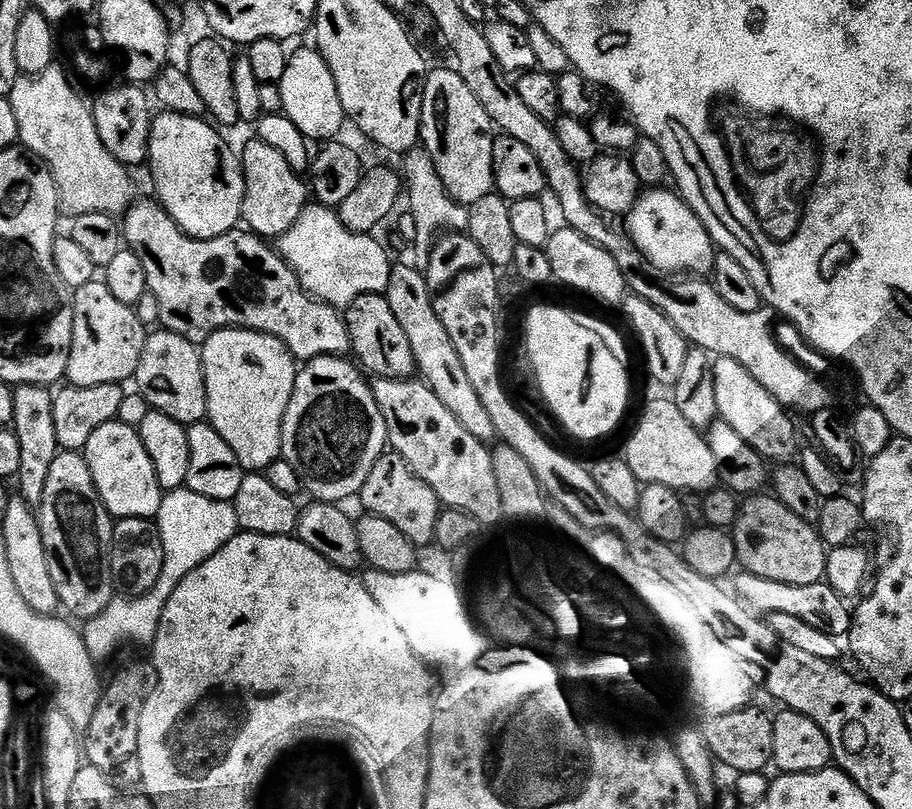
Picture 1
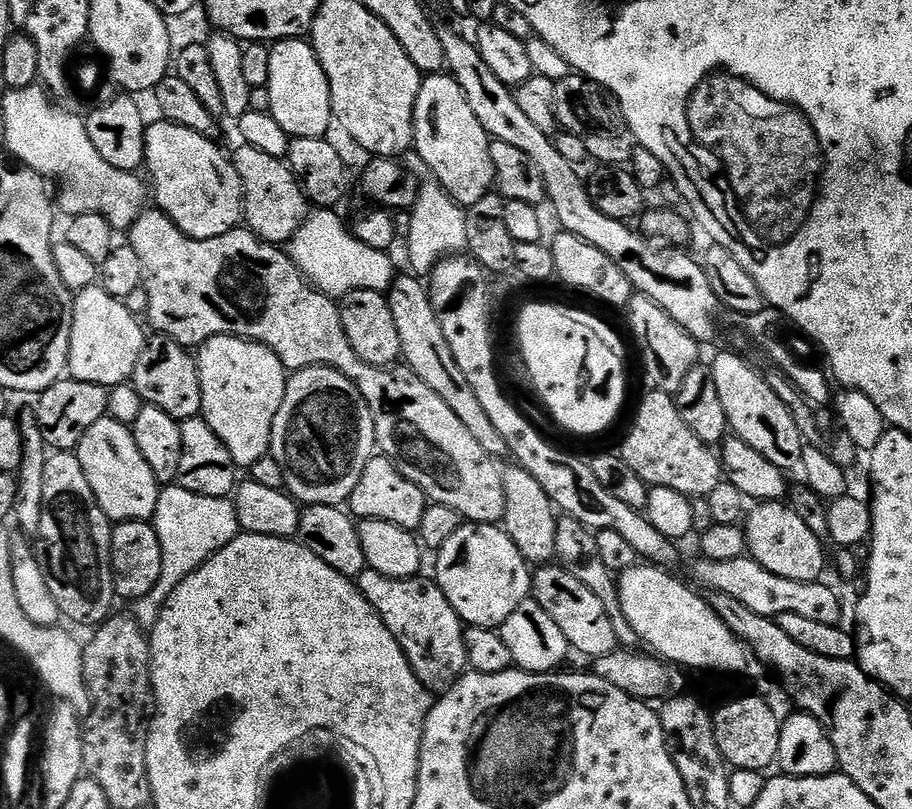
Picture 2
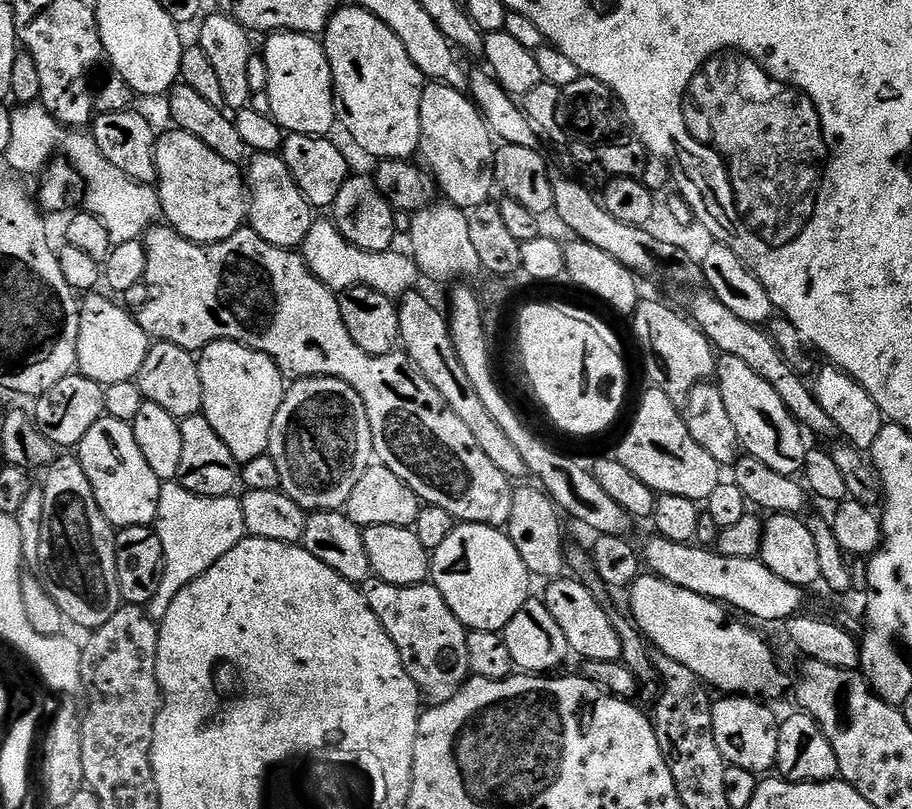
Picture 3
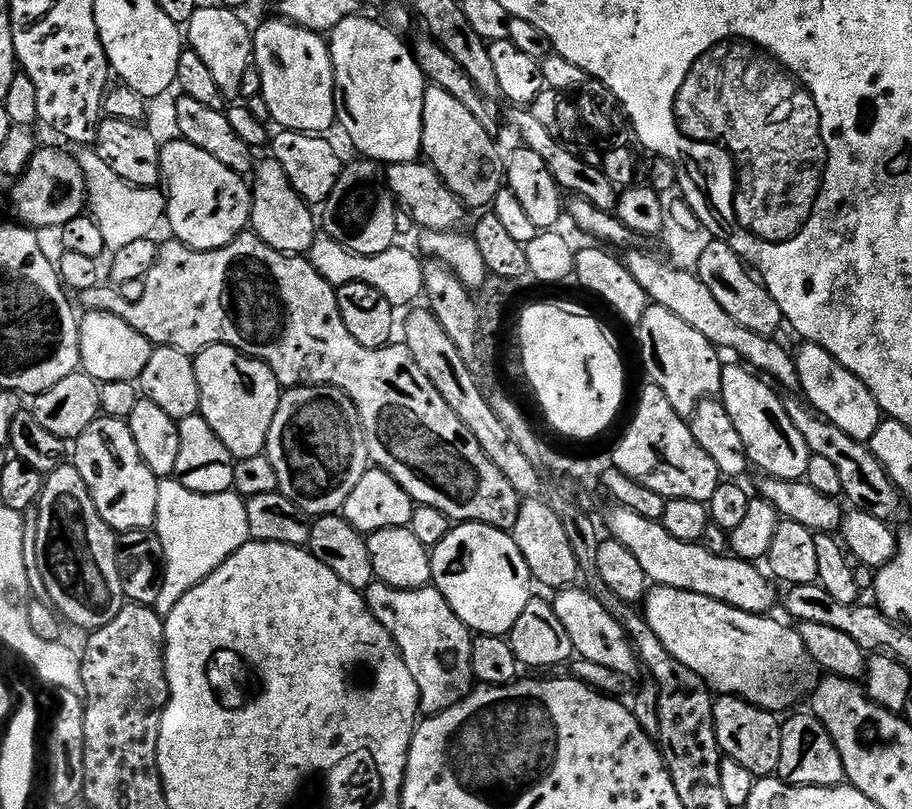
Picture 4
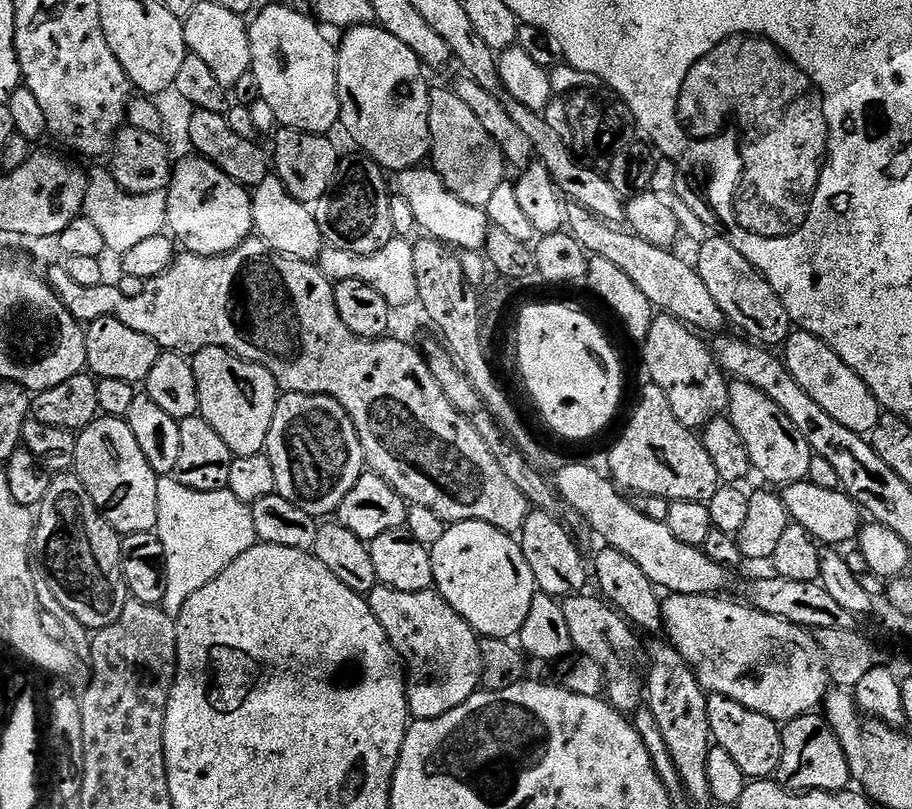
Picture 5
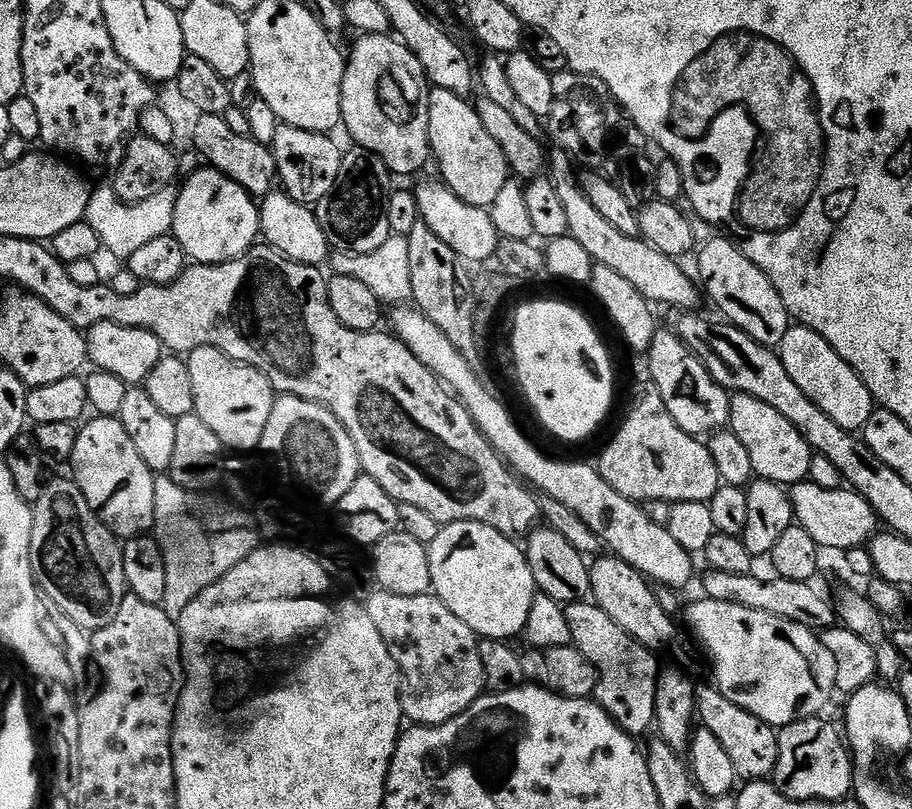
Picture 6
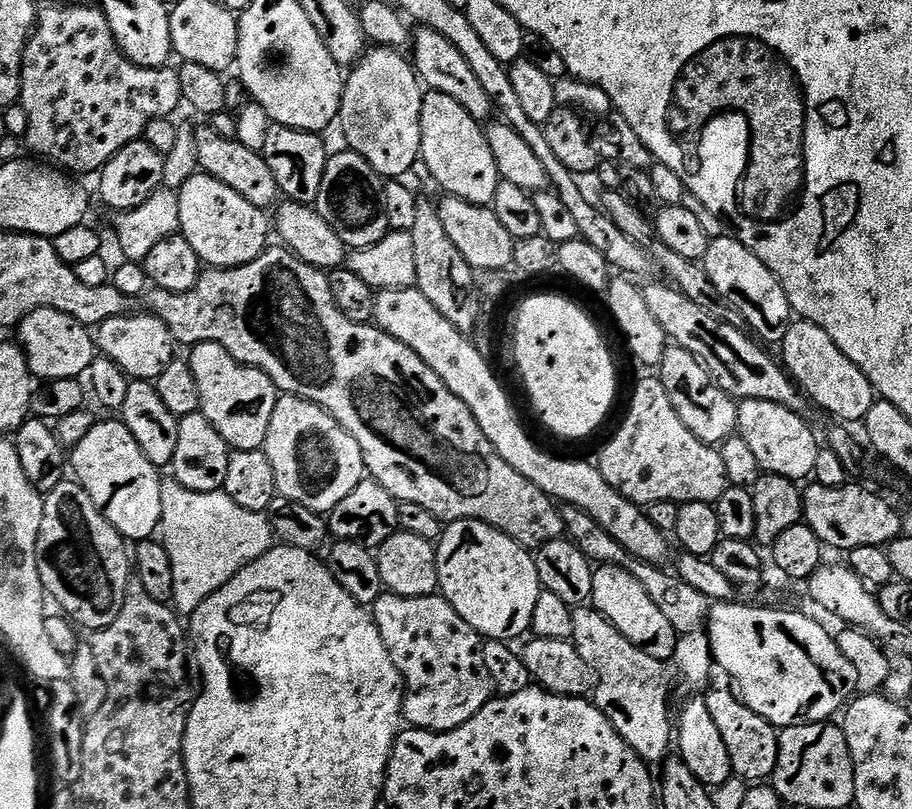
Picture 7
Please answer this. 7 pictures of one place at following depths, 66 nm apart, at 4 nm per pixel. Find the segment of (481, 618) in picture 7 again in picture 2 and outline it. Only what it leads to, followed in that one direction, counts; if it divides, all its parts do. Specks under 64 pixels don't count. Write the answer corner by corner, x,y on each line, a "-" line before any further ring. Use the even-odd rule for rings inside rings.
461,523
458,534
454,534
446,546
439,548
438,556
444,565
434,575
434,583
446,594
461,621
468,626
473,624
473,629
499,629
506,618
518,610
522,601
529,599
533,573
503,527

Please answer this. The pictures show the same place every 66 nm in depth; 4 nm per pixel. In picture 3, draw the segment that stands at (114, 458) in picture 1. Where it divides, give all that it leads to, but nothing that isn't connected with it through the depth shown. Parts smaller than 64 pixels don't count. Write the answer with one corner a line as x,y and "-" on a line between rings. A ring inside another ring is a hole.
105,414
101,420
94,422
94,426
90,426
86,438
82,438
78,459
82,470
86,470
90,490
94,490
94,498
113,529
155,525
162,482
154,470
150,470
142,450
138,450
131,423

